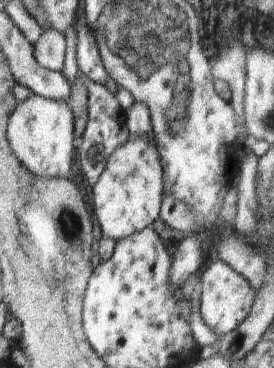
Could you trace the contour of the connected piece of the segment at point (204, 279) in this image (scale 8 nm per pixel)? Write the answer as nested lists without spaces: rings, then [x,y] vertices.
[[[214,255],[208,260],[199,274],[199,312],[202,321],[213,332],[221,336],[237,328],[247,318],[256,292],[250,282],[226,262]]]

